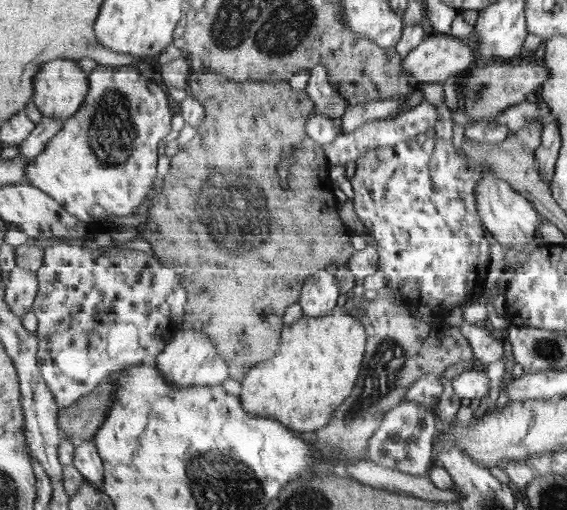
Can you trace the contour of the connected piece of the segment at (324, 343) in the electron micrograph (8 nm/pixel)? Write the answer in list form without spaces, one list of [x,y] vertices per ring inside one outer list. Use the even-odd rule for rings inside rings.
[[[345,311],[319,318],[303,316],[284,328],[279,353],[244,377],[239,395],[243,407],[259,417],[279,420],[298,434],[324,428],[358,383],[367,343],[364,324]]]

